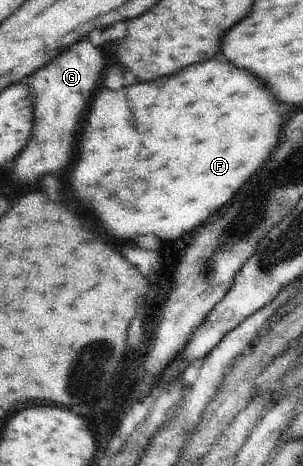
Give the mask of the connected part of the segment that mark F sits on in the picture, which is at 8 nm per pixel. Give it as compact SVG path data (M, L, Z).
M214 59L210 63L198 63L174 75L170 83L168 79L160 79L122 91L102 89L94 101L90 125L82 139L72 185L76 197L96 213L100 223L106 217L106 229L118 241L134 241L152 233L166 241L178 241L230 205L238 191L252 179L252 173L258 175L266 167L278 147L282 123L280 101L270 87L258 75L230 61Z

